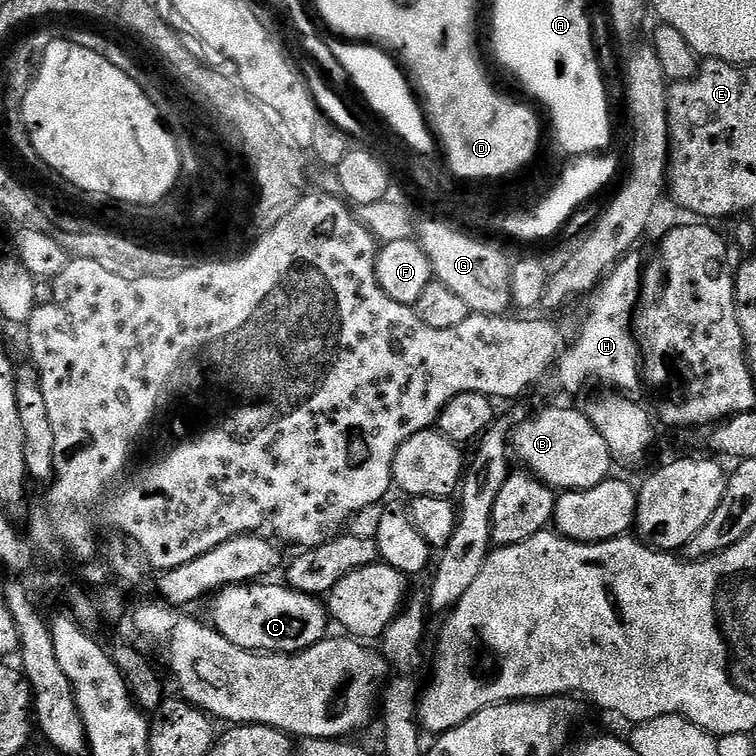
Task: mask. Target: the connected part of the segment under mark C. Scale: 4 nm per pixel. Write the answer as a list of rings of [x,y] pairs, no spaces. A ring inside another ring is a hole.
[[[268,582],[231,584],[215,593],[210,623],[226,642],[234,642],[234,646],[242,646],[247,652],[277,652],[289,656],[329,635],[330,617],[323,599],[302,594],[284,582],[264,583]]]

